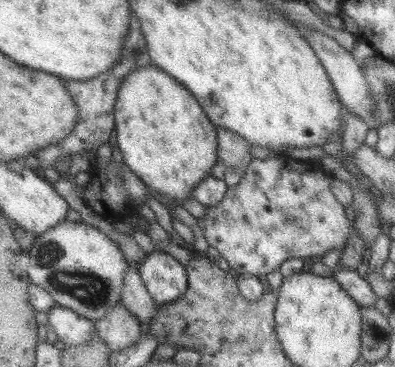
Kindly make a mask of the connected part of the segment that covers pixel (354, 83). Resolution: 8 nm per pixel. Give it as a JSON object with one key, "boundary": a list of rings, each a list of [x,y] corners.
{"boundary":[[[314,29],[307,31],[305,39],[328,74],[340,104],[347,109],[348,114],[355,114],[355,116],[364,121],[369,129],[373,128],[377,130],[379,124],[371,116],[373,100],[369,96],[369,86],[367,86],[367,82],[363,76],[363,66],[355,60],[351,52],[345,50],[333,38],[322,34],[320,31],[315,31]]]}

